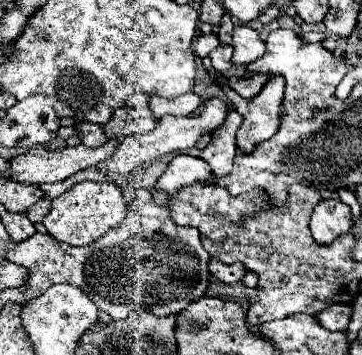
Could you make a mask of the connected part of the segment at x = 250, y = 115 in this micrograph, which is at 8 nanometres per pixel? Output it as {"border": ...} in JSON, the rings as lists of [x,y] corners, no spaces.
{"border":[[[272,76],[272,82],[268,82],[264,90],[250,100],[242,100],[229,87],[223,87],[222,90],[244,118],[236,134],[236,146],[242,154],[252,154],[260,142],[278,132],[284,102],[284,78]]]}

